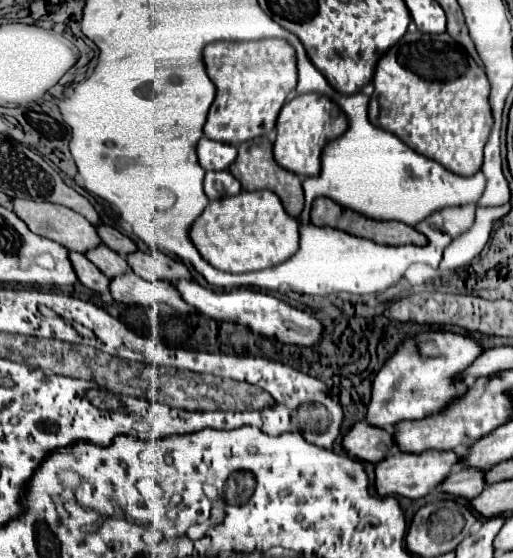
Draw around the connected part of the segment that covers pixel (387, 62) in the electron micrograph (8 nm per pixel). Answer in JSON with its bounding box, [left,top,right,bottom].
[368,32,494,176]

